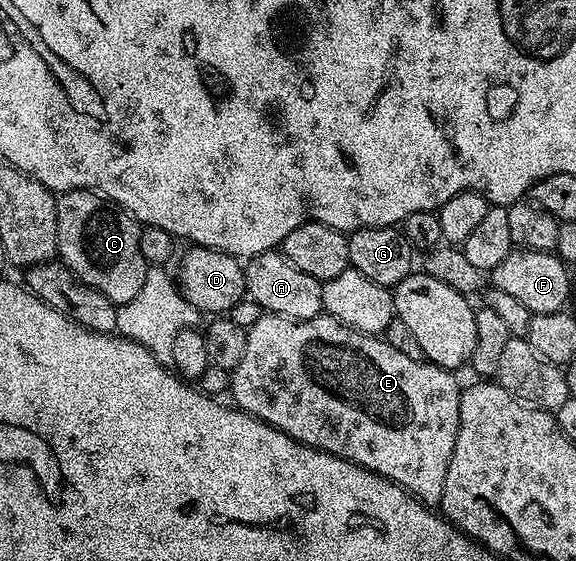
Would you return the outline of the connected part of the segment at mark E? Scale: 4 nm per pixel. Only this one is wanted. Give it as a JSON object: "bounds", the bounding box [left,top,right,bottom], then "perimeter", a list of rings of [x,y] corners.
{"bounds":[231,313,462,507],"perimeter":[[[264,313],[249,327],[246,335],[246,352],[242,355],[242,363],[231,370],[232,397],[239,408],[245,413],[250,413],[260,421],[265,421],[275,429],[281,429],[294,440],[309,445],[312,449],[320,449],[324,453],[332,453],[335,457],[341,457],[347,461],[353,461],[355,465],[361,465],[363,469],[369,469],[372,473],[382,475],[390,479],[396,485],[402,485],[409,493],[420,498],[425,505],[436,507],[440,504],[442,487],[446,483],[446,467],[450,467],[450,455],[454,455],[454,443],[458,439],[458,427],[460,426],[460,394],[462,385],[456,382],[457,374],[433,365],[427,359],[410,359],[410,355],[402,355],[398,347],[390,347],[387,339],[370,333],[359,333],[358,330],[343,325],[338,319],[327,315],[321,315],[305,321],[295,321],[289,317],[283,317],[277,313]]]}

